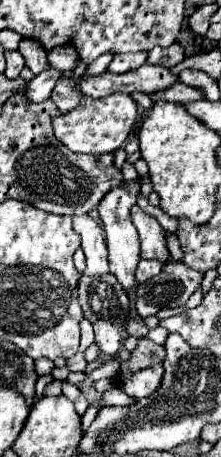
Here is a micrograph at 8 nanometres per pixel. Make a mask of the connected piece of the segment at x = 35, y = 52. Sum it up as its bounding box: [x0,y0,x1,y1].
[18,39,52,75]

